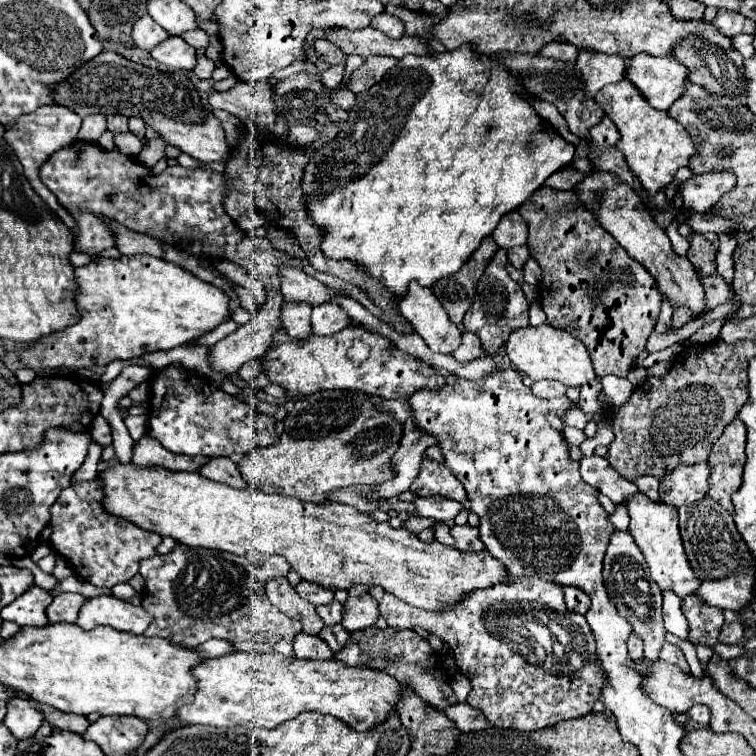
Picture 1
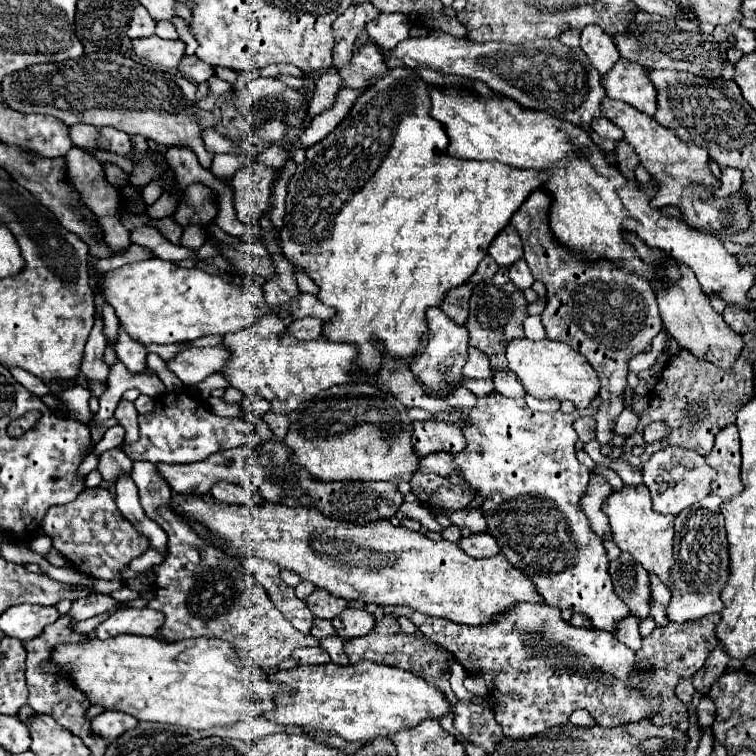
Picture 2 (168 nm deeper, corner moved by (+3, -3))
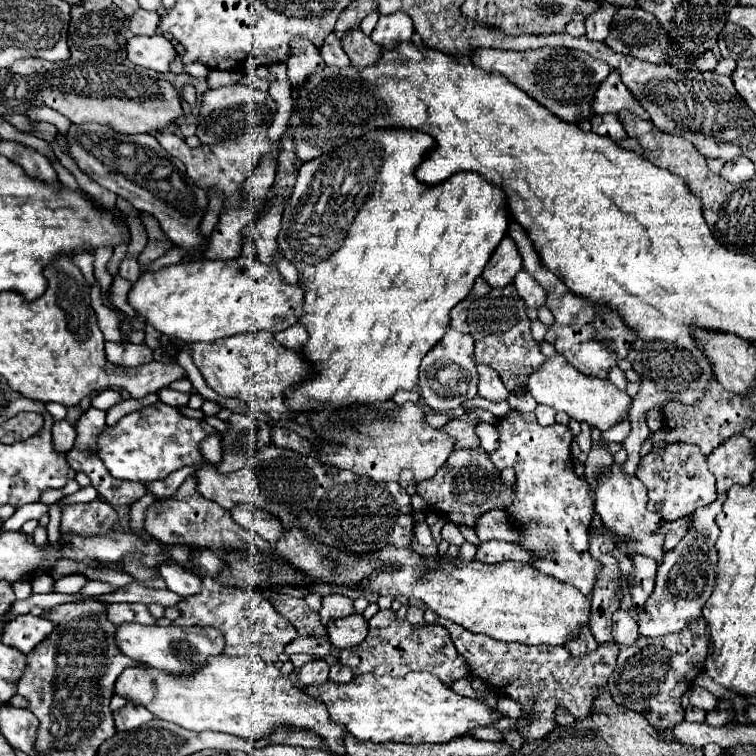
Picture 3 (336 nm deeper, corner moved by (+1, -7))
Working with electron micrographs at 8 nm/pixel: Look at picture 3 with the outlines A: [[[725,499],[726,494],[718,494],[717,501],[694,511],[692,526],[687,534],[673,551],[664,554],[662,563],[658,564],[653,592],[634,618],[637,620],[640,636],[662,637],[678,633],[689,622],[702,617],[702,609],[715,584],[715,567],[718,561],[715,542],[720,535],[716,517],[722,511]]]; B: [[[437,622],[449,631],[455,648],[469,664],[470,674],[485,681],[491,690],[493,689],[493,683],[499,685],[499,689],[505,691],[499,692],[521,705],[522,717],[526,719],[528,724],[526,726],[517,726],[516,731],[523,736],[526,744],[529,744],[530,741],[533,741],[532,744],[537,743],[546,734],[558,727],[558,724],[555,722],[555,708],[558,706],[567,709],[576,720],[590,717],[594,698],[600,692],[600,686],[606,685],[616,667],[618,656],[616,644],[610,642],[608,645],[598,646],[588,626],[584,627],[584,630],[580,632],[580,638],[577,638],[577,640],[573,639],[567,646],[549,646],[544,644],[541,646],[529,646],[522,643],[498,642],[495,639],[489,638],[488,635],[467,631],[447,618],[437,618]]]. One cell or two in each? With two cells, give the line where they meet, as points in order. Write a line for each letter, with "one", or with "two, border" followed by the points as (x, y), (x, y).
A: one
B: two, border (566, 646), (573, 656), (594, 651), (598, 646)

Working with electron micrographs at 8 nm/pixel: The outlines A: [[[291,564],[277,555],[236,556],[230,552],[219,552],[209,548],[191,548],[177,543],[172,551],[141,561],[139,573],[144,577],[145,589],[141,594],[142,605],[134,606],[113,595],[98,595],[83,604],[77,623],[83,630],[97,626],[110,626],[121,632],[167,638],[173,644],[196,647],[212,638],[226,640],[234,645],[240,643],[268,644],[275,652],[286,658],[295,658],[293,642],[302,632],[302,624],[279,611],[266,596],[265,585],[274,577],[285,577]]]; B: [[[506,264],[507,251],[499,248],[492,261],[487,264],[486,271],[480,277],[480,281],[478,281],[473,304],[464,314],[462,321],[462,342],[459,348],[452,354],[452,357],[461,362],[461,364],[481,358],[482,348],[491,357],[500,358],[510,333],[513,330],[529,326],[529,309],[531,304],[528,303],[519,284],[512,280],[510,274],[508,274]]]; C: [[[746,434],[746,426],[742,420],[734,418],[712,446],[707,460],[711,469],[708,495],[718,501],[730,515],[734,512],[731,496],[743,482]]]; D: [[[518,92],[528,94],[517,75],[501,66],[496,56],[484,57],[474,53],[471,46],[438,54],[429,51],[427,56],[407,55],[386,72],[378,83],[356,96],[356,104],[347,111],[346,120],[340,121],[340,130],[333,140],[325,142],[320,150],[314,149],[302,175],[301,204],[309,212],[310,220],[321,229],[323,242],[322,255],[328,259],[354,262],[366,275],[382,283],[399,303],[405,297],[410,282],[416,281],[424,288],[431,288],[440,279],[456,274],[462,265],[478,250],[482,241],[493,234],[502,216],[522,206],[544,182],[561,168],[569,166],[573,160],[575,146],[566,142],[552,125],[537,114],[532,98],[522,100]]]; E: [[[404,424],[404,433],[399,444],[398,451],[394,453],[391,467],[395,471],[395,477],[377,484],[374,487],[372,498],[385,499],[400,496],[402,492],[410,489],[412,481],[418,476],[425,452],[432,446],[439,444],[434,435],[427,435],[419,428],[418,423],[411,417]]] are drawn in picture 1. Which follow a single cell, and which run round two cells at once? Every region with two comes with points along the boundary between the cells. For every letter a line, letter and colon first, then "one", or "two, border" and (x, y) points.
A: two, border (142, 605), (151, 617), (149, 624), (143, 632), (144, 634)
B: two, border (463, 331), (472, 331), (480, 340), (482, 347)
C: one
D: one
E: one

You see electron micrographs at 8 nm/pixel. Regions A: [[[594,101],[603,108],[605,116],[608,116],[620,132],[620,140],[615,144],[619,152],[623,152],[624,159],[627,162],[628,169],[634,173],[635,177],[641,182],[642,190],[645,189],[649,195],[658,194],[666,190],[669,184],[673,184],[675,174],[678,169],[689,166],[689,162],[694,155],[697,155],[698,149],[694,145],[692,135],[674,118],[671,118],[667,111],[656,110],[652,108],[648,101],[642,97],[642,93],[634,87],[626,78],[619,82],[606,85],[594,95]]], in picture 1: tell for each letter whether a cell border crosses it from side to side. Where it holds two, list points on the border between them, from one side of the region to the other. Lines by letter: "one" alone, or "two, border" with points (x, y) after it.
A: one

